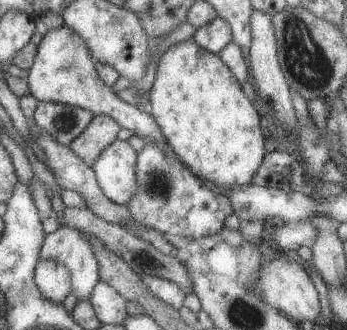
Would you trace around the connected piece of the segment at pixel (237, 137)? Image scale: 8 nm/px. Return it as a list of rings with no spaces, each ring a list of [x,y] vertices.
[[[194,36],[177,42],[159,57],[155,81],[149,91],[150,113],[161,126],[178,157],[197,177],[215,182],[219,187],[237,188],[251,184],[268,154],[261,115],[247,99],[240,80],[220,54],[201,47]]]

